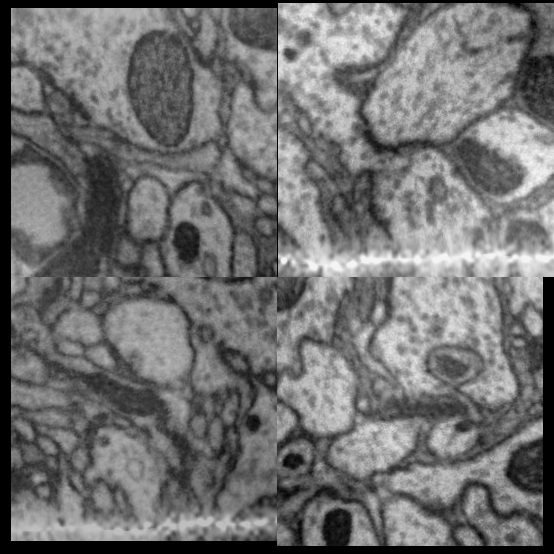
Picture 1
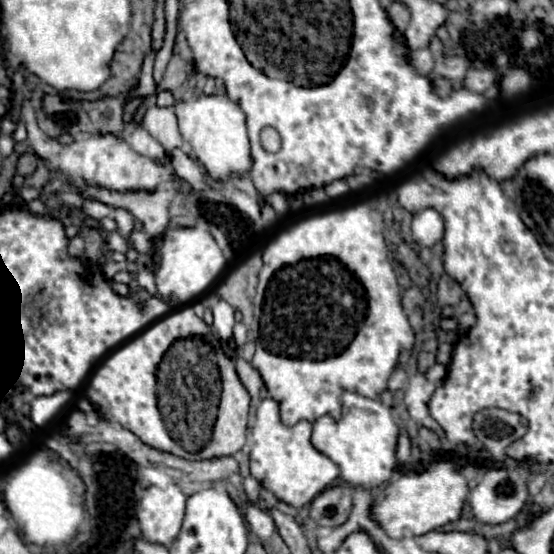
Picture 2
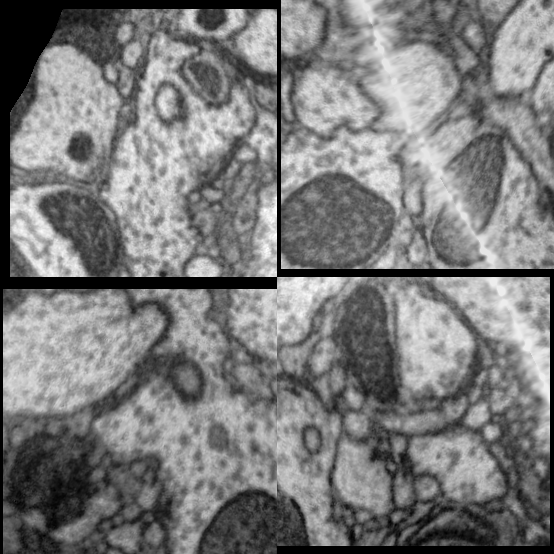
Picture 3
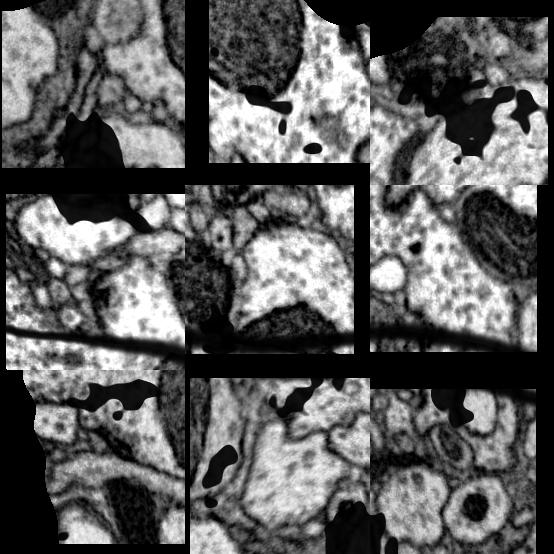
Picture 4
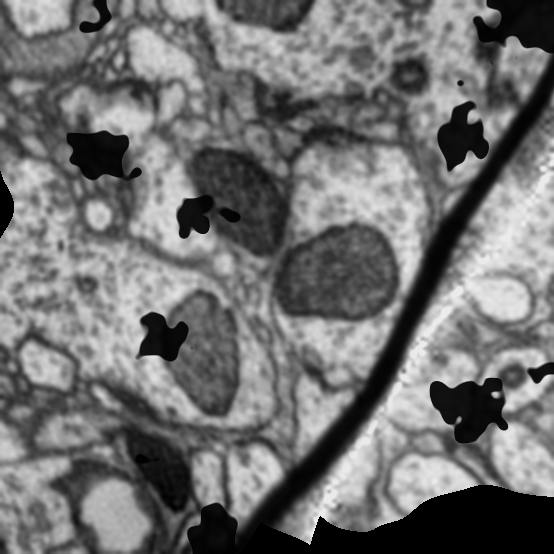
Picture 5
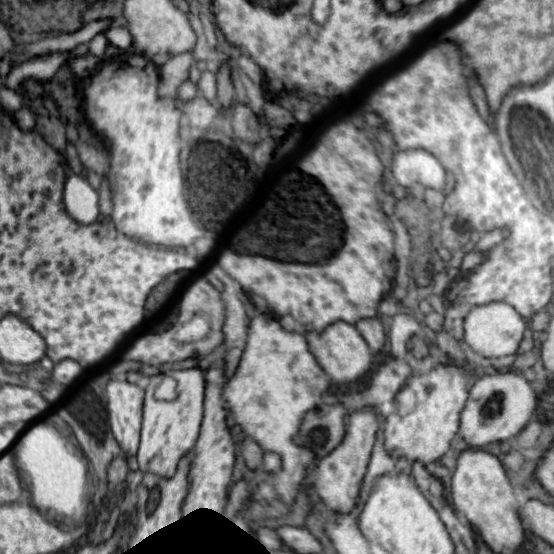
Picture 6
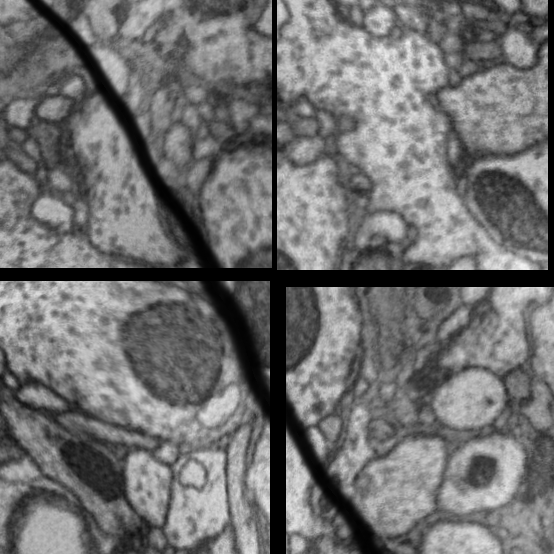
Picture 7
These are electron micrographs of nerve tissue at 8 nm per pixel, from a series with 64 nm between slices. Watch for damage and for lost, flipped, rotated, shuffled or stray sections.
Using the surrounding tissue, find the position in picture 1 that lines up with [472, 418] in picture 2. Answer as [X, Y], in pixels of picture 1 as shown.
[421, 357]

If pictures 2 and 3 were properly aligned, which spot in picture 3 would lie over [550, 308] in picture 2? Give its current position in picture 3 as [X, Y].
[126, 176]

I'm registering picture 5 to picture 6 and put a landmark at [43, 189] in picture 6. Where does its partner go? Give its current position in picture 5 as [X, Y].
[56, 204]

